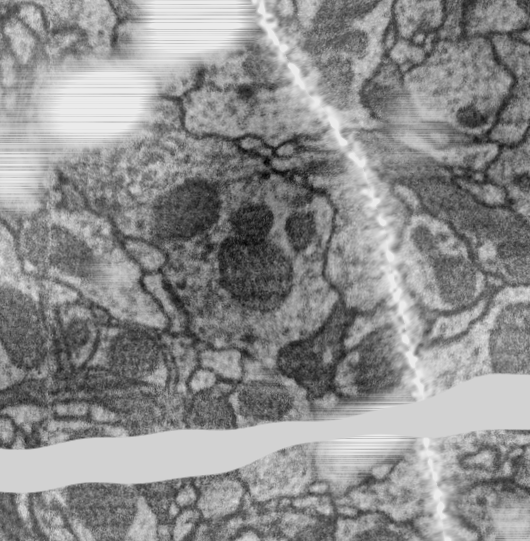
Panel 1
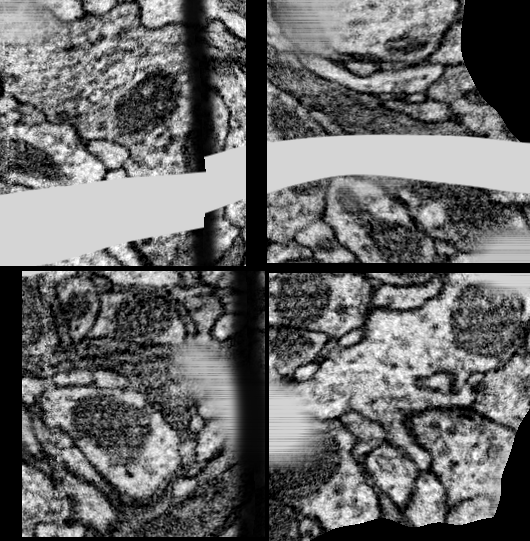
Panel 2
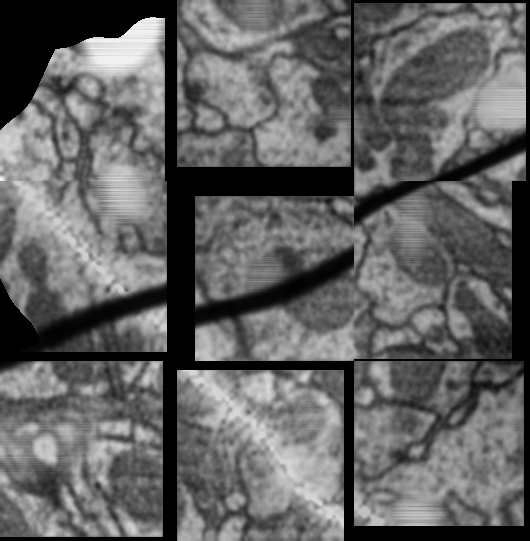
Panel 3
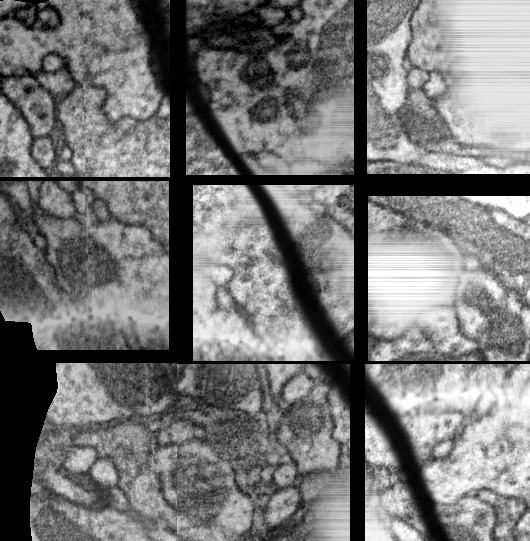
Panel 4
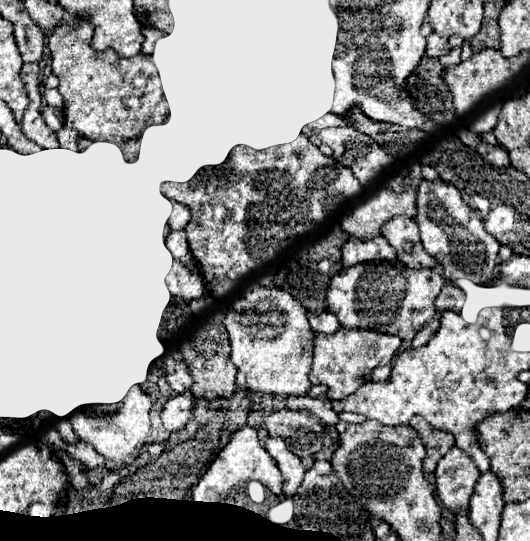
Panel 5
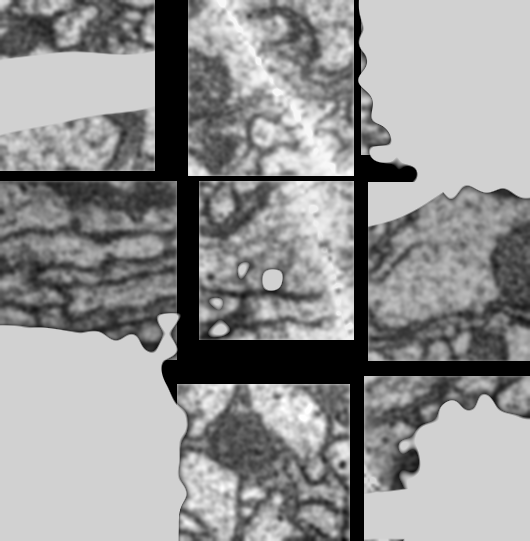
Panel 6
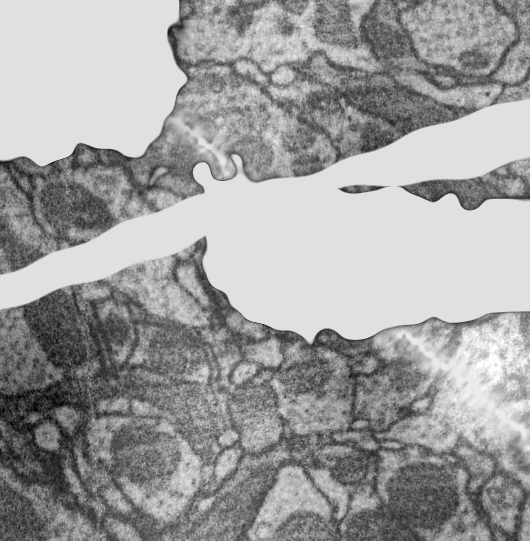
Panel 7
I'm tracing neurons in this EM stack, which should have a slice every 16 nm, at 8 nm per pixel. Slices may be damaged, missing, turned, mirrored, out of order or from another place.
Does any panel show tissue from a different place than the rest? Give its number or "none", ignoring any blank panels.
6

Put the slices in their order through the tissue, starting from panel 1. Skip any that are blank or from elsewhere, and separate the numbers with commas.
1, 2, 7, 3, 5, 4

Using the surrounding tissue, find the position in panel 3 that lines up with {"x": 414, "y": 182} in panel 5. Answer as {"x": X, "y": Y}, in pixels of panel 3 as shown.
{"x": 448, "y": 277}

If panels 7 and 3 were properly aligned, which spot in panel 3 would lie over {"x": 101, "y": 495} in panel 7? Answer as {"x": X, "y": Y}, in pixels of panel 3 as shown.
{"x": 95, "y": 520}

